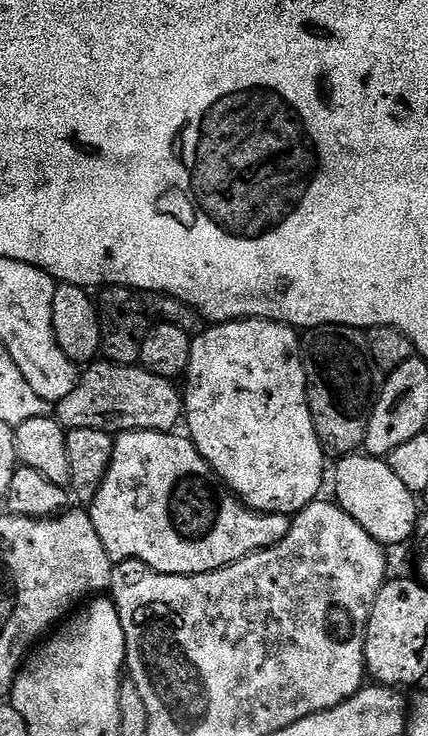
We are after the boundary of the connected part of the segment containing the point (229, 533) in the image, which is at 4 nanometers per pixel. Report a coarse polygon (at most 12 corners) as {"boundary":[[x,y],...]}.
{"boundary":[[121,432],[90,505],[113,562],[162,576],[286,538],[187,435]]}

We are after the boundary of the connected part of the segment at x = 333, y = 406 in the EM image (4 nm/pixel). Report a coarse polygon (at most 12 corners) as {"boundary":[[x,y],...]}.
{"boundary":[[367,335],[303,337],[325,457],[359,453],[382,387]]}

